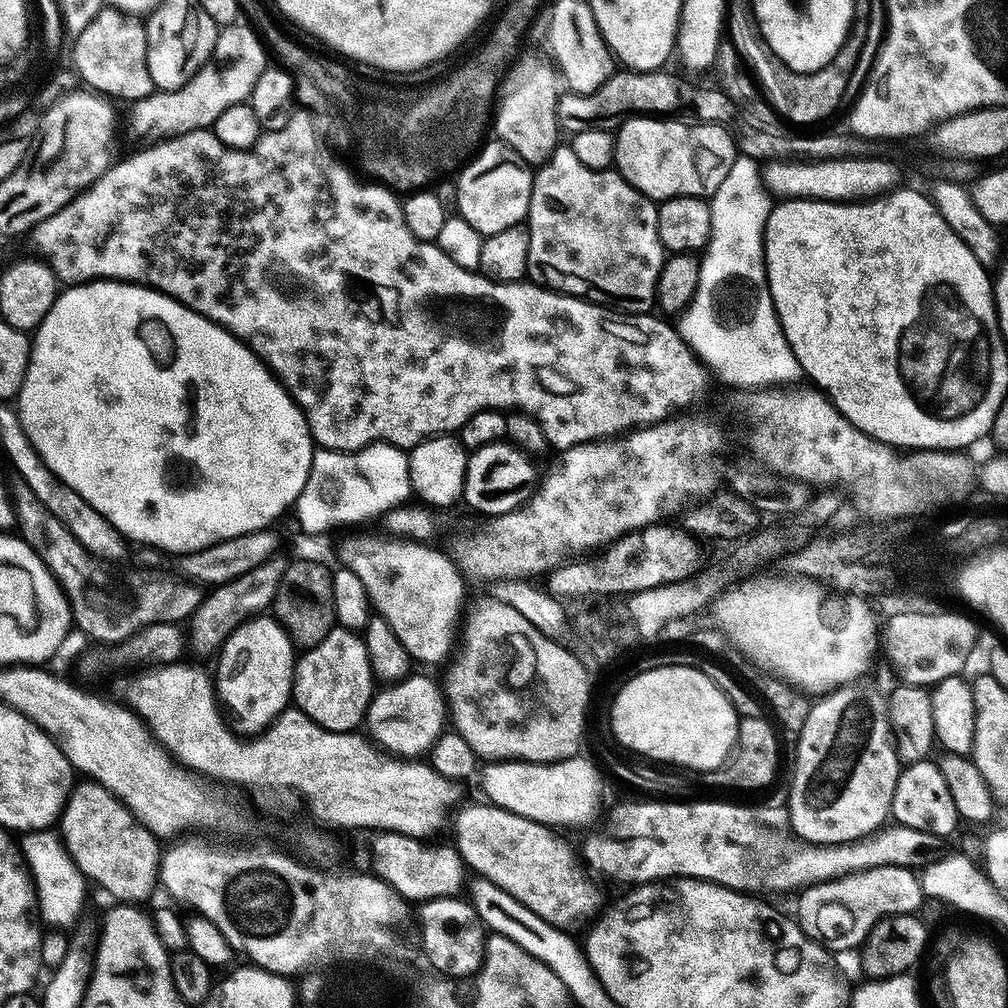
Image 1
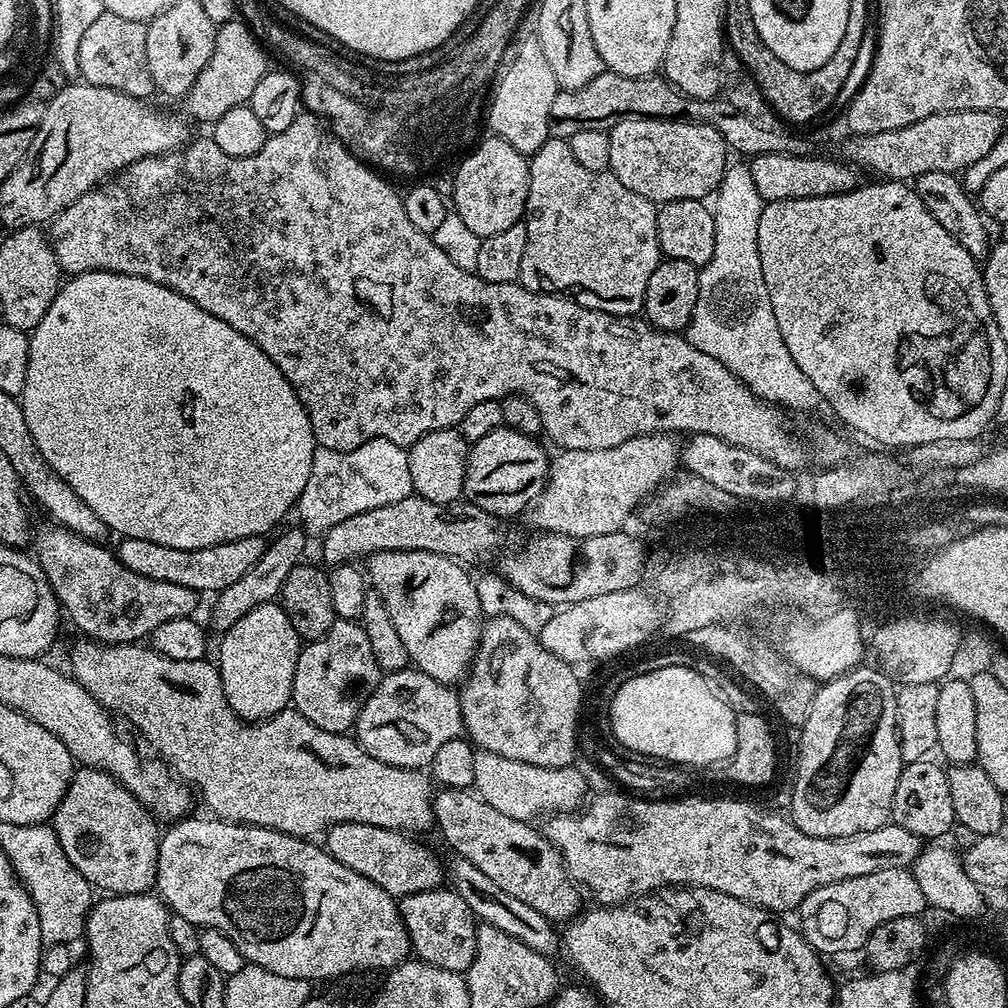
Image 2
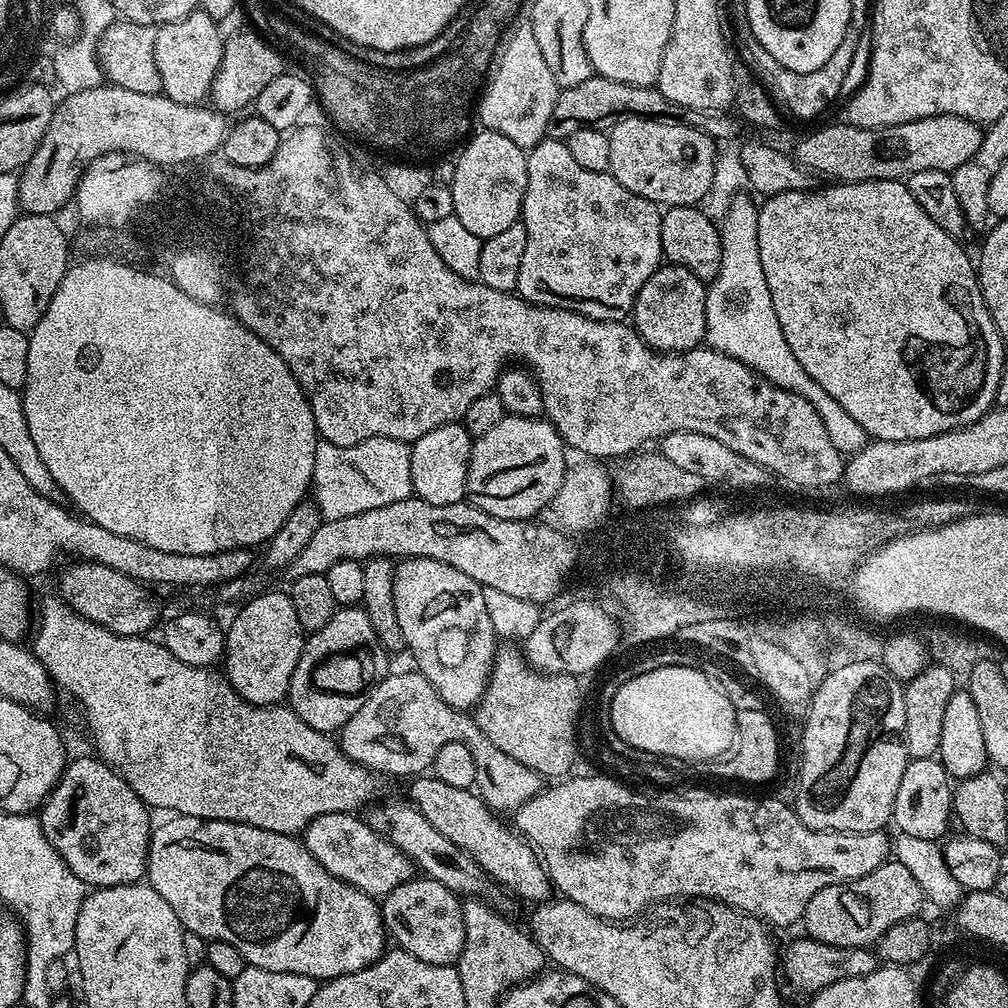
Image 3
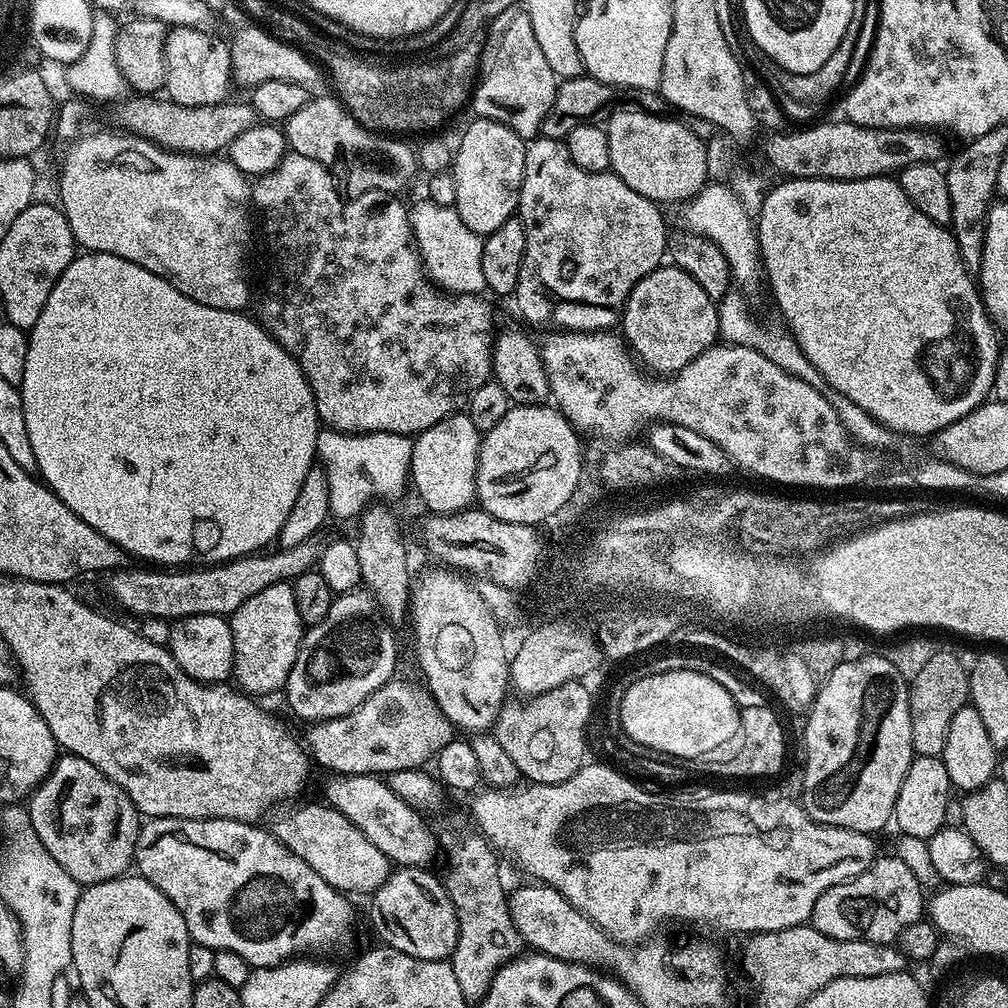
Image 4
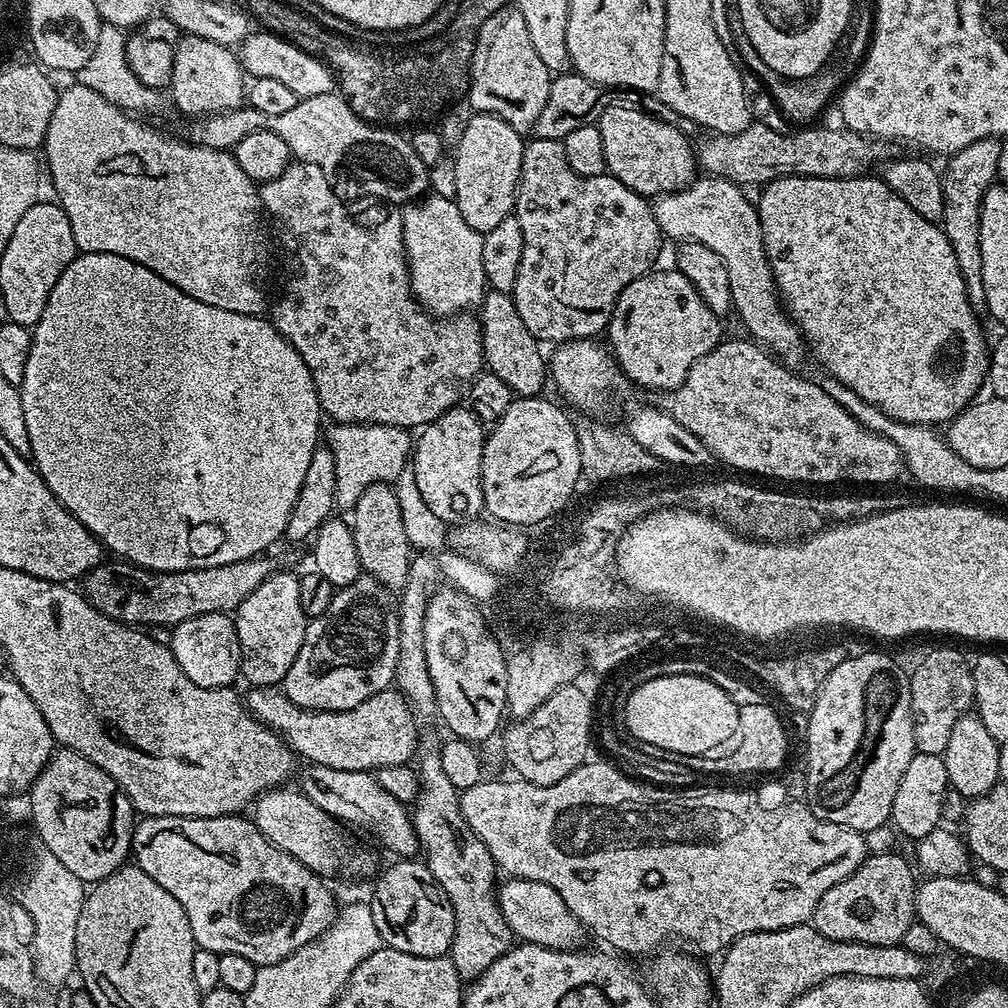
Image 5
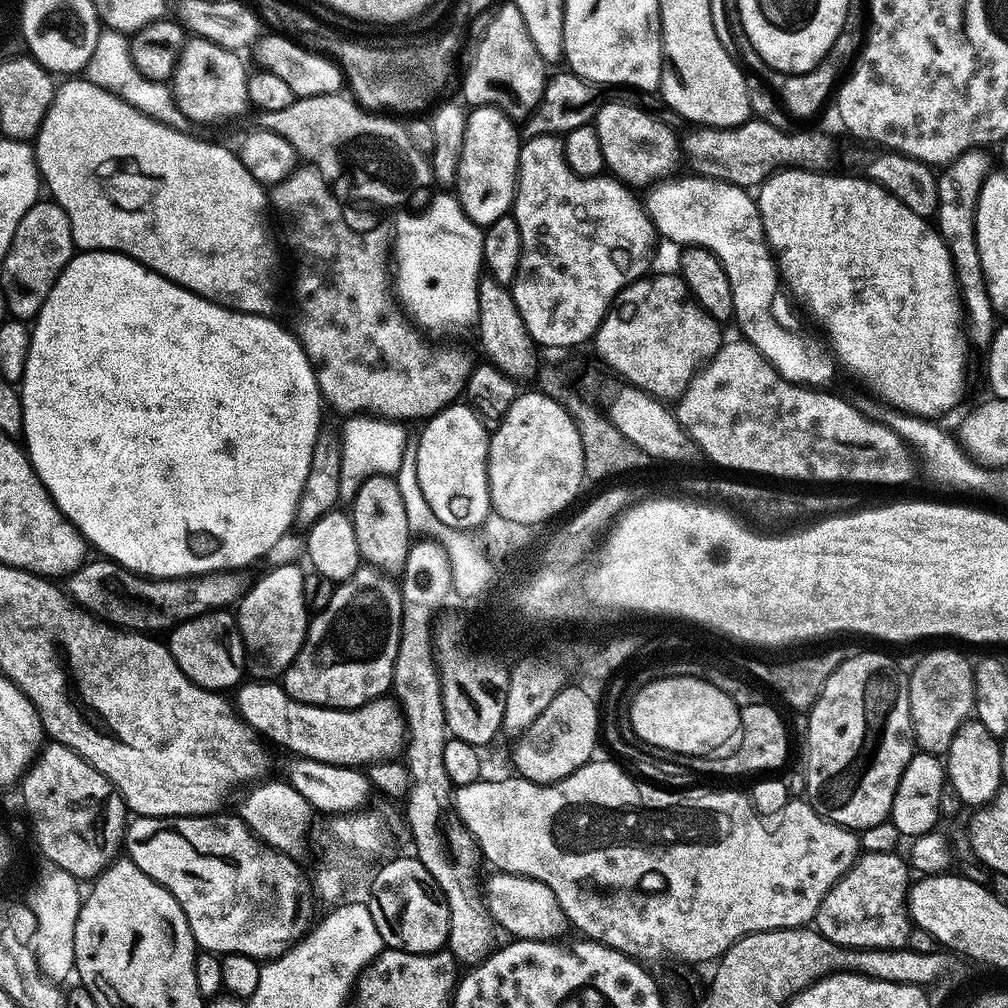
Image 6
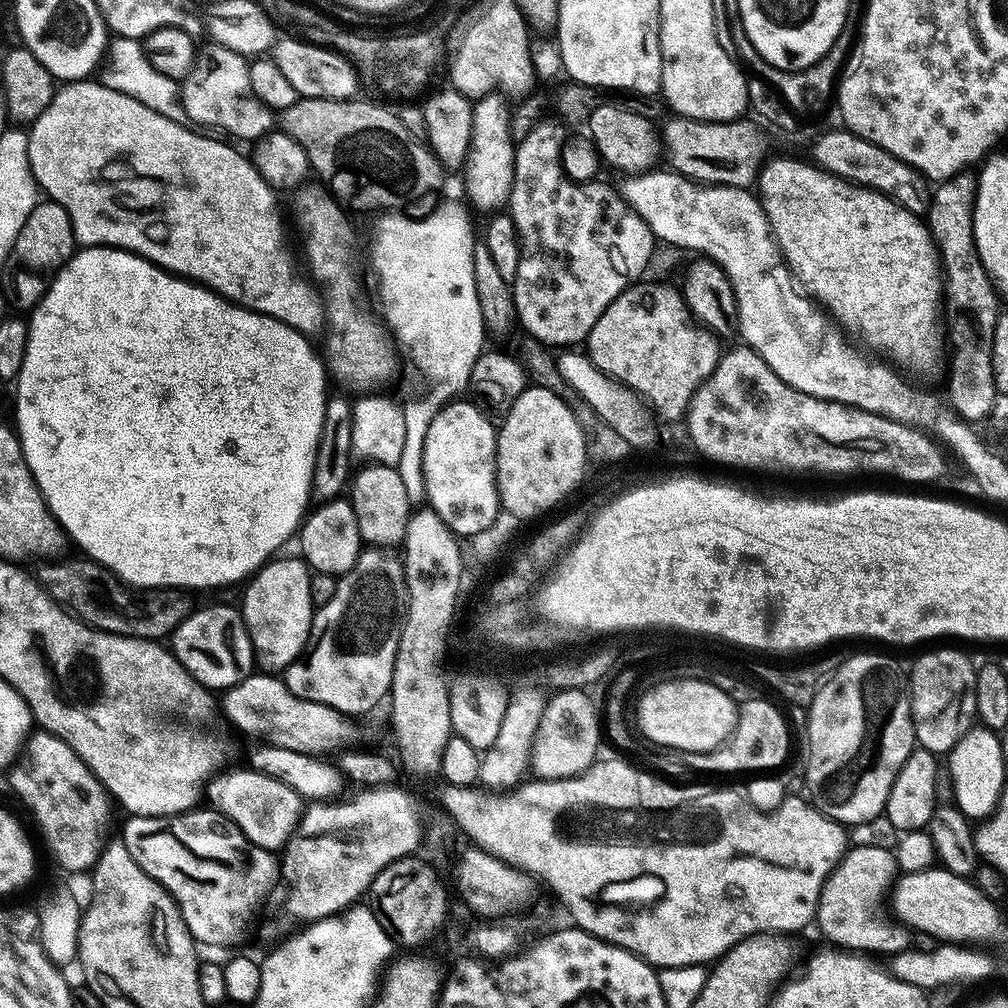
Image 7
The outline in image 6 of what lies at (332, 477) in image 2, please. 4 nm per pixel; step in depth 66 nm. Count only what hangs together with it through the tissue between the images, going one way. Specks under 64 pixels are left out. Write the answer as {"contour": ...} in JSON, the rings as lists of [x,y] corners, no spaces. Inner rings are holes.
{"contour":[[[352,414],[343,421],[342,431],[342,486],[340,499],[351,502],[356,497],[362,482],[370,476],[395,477],[398,466],[402,466],[404,453],[409,451],[410,440],[404,433],[405,425],[379,414]]]}

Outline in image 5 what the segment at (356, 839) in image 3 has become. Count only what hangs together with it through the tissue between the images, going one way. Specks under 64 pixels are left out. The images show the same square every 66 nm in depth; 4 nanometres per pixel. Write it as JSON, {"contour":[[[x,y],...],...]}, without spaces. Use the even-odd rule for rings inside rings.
{"contour":[[[288,790],[265,792],[255,801],[250,819],[255,824],[257,832],[283,852],[289,852],[294,859],[321,877],[328,878],[331,872],[341,872],[344,876],[369,876],[369,878],[377,875],[375,854],[360,844],[351,844],[344,837],[344,832],[340,829],[343,827],[335,816],[323,812],[299,790],[284,791]]]}

